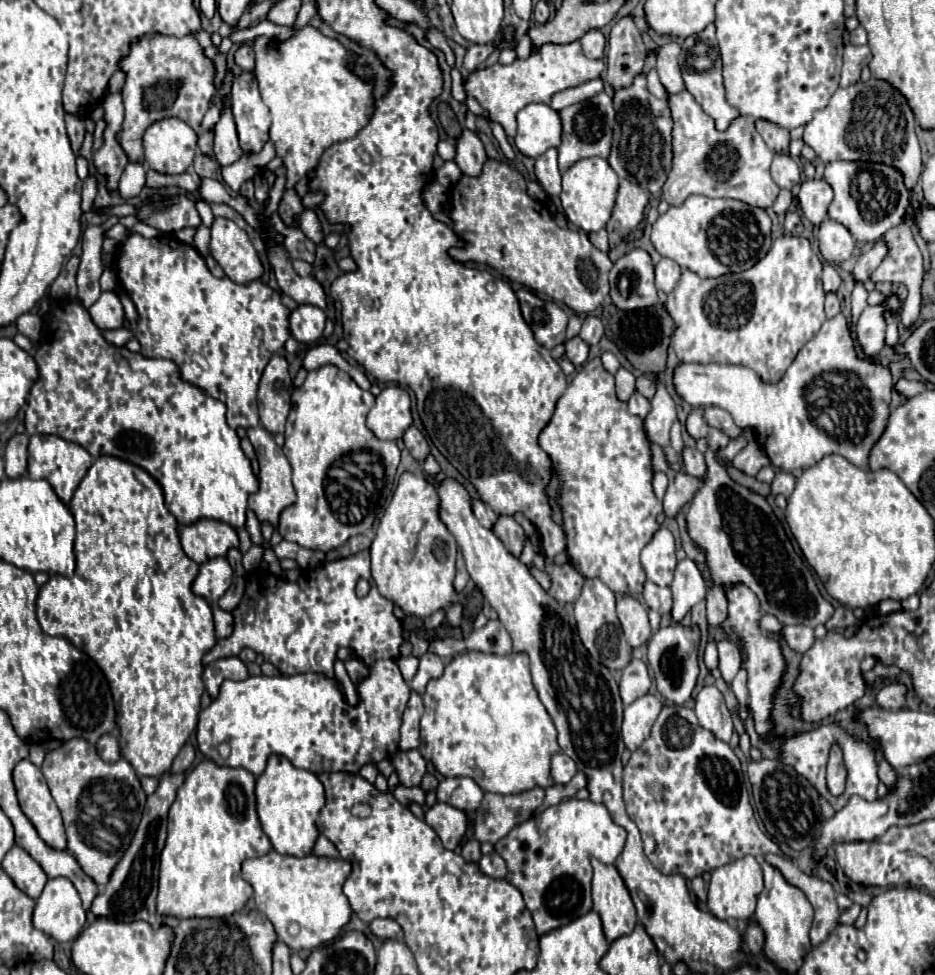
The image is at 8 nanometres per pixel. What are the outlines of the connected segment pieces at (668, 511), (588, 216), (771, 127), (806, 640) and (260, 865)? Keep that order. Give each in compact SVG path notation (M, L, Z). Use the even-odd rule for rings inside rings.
M666 470L668 476L668 490L664 496L664 514L666 516L676 516L696 494L700 480L692 478L690 474L682 470Z
M584 158L562 174L560 202L562 202L562 208L568 216L568 220L576 228L580 228L584 232L596 232L606 226L606 222L612 214L616 190L618 190L618 178L616 178L616 172L608 166L608 162L604 158Z
M758 120L756 122L756 130L762 136L762 140L766 142L766 146L774 152L786 154L788 152L788 144L790 144L790 132L786 128L780 128L772 122L766 120Z
M802 624L800 626L782 626L778 636L782 640L786 640L786 644L800 654L806 652L814 644L814 630L810 626L802 626Z
M270 850L266 856L260 856L260 858L250 858L242 864L242 876L254 888L254 898L256 898L258 910L262 914L266 914L268 920L274 924L278 938L282 938L284 944L288 944L288 948L292 948L296 952L298 950L316 950L324 944L334 942L342 934L342 928L350 922L350 916L352 916L350 902L348 902L346 894L342 892L342 886L350 872L352 872L352 866L342 858L318 858L314 854L310 854L306 858L296 858L296 856L282 856L276 850ZM292 922L298 924L298 928L300 928L296 936L292 936L288 932L288 924L292 924Z

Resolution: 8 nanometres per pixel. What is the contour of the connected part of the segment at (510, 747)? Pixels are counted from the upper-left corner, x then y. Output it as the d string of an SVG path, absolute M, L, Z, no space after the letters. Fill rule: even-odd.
M464 652L452 658L444 668L444 674L426 686L424 694L426 712L420 720L422 730L422 748L428 760L444 776L470 776L484 792L496 794L518 794L532 790L534 786L550 788L554 778L550 774L550 758L560 752L556 742L554 722L544 710L536 688L532 684L528 654L512 652L508 656L482 654L482 652Z

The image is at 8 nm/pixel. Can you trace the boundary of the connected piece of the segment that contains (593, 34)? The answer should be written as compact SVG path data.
M592 28L588 30L582 38L580 38L580 44L582 44L582 50L588 58L602 58L604 56L604 46L606 46L606 38L600 30Z

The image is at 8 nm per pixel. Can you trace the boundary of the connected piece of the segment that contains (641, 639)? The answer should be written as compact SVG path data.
M624 596L616 602L618 620L622 624L622 632L632 648L640 648L650 638L650 624L646 608L632 596Z

